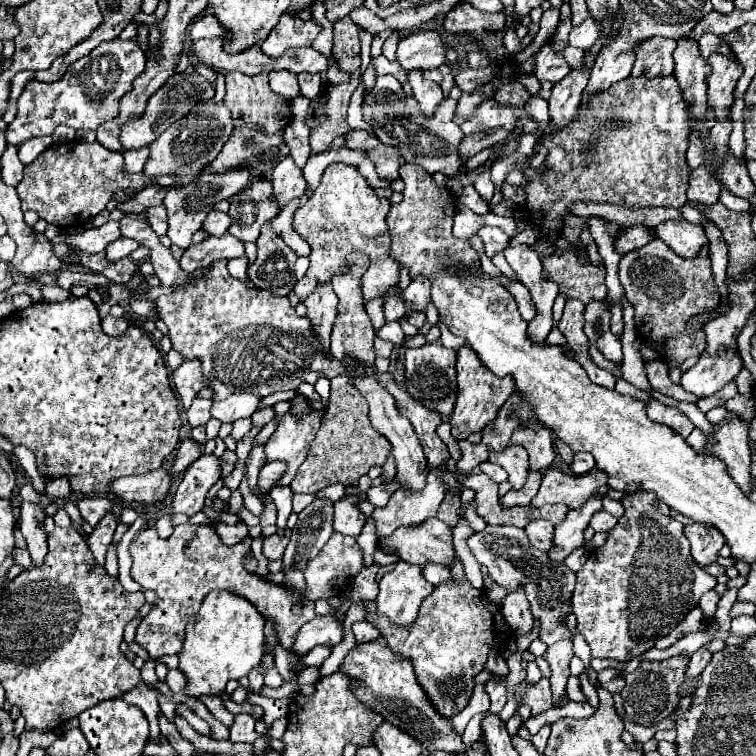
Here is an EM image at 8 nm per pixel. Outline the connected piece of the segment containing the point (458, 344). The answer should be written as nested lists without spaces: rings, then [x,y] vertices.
[[[439,322],[437,326],[441,328],[441,338],[439,338],[439,340],[441,340],[441,344],[443,344],[443,346],[447,346],[447,348],[455,348],[455,350],[459,350],[459,348],[467,346],[467,342],[465,342],[463,338],[457,338],[455,334],[451,334],[445,326],[441,326],[441,322]]]

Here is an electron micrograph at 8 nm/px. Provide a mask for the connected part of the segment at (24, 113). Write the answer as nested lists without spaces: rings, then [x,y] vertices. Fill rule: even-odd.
[[[109,40],[95,48],[89,56],[79,58],[67,74],[51,84],[31,80],[19,96],[19,110],[11,124],[7,124],[7,144],[23,144],[35,136],[51,136],[59,124],[75,130],[97,130],[99,124],[113,120],[119,114],[119,100],[131,90],[133,80],[143,72],[145,52],[131,40]]]

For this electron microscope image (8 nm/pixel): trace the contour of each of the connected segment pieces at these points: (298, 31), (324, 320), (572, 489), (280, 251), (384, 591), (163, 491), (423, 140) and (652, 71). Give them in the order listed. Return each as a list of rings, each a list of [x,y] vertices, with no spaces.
[[[285,12],[277,26],[271,30],[271,34],[265,38],[265,42],[261,44],[261,50],[271,58],[279,58],[283,50],[311,46],[311,42],[319,32],[321,32],[319,24],[303,22],[289,12]]]
[[[331,284],[317,286],[305,300],[307,306],[307,318],[313,322],[313,332],[324,350],[330,348],[330,337],[335,321],[335,306],[337,298],[331,290]]]
[[[593,468],[585,476],[573,476],[559,470],[547,470],[541,482],[537,496],[531,500],[533,508],[541,508],[545,504],[565,504],[569,510],[577,510],[587,502],[587,494],[607,484],[607,474]]]
[[[265,222],[261,226],[261,234],[255,244],[257,258],[247,268],[249,282],[259,290],[269,290],[271,294],[287,296],[297,282],[293,272],[297,254],[271,228],[271,222]]]
[[[399,560],[379,582],[377,612],[399,626],[411,626],[423,598],[427,598],[433,590],[435,586],[423,578],[421,566]]]
[[[159,468],[139,476],[125,476],[117,482],[111,482],[111,494],[123,502],[143,502],[143,504],[161,504],[173,484],[173,476],[167,468]]]
[[[377,76],[375,88],[371,90],[371,94],[365,96],[363,120],[371,126],[373,134],[383,144],[395,146],[405,158],[405,162],[419,164],[429,174],[439,172],[443,176],[455,176],[465,164],[459,156],[459,144],[463,140],[463,132],[453,122],[455,108],[457,108],[457,100],[445,98],[435,118],[423,118],[423,114],[419,114],[419,106],[415,98],[407,98],[403,94],[401,84],[393,76]]]
[[[651,36],[633,48],[635,66],[633,76],[669,76],[673,74],[671,50],[675,50],[675,40],[663,36]]]

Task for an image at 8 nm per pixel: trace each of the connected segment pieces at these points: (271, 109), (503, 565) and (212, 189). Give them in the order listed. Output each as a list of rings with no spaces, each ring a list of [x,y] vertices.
[[[229,72],[229,74],[225,76],[225,82],[227,82],[225,106],[229,108],[235,126],[241,126],[241,124],[245,124],[245,122],[255,122],[255,124],[261,126],[261,130],[265,130],[267,134],[273,134],[275,130],[283,130],[283,128],[291,122],[289,100],[277,96],[277,94],[269,88],[269,78],[267,78],[267,74],[247,76],[247,74],[239,74],[239,72]]]
[[[487,526],[481,534],[473,534],[469,540],[469,550],[477,558],[479,564],[487,566],[489,578],[507,588],[507,590],[517,590],[519,586],[525,590],[527,600],[531,604],[533,618],[539,620],[541,630],[539,638],[551,646],[559,640],[573,640],[573,632],[569,630],[565,618],[571,614],[571,594],[575,588],[575,572],[571,572],[563,562],[555,562],[549,558],[547,552],[537,550],[525,530],[521,528],[511,528],[511,526]]]
[[[235,170],[235,174],[205,174],[199,176],[195,182],[187,184],[183,190],[167,190],[167,196],[163,200],[167,208],[167,236],[171,242],[183,250],[191,246],[191,236],[201,228],[203,218],[209,214],[209,210],[215,206],[219,200],[229,200],[235,196],[239,190],[245,190],[249,184],[251,172],[247,170]]]

